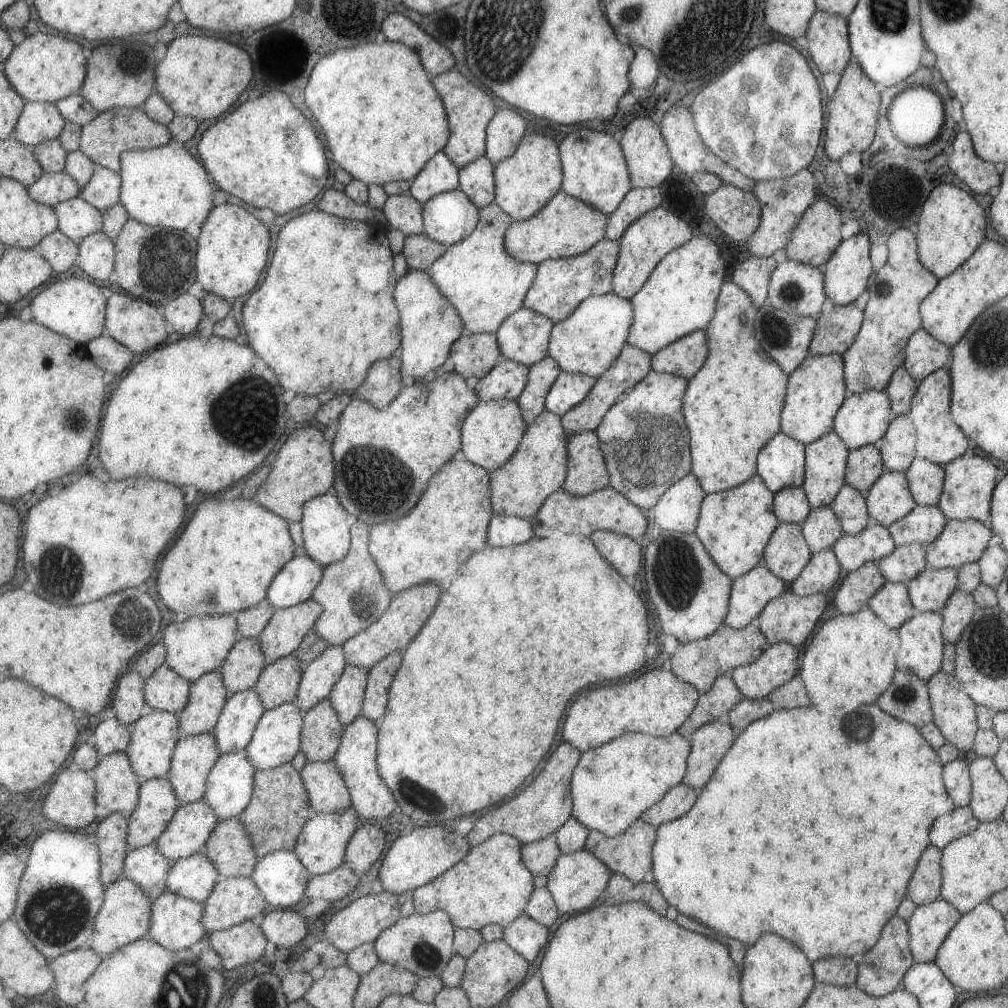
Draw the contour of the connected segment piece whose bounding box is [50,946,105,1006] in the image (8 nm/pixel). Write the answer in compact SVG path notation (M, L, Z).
M89 946L87 950L69 952L67 956L57 958L50 967L54 970L54 973L57 974L59 980L57 980L57 984L54 984L53 992L50 996L53 996L53 998L61 996L61 1000L63 1000L65 1004L69 1004L69 1006L77 1006L81 1000L85 1000L85 994L87 994L83 984L98 971L104 958L105 957L100 954L97 954L97 951L93 950L93 947L91 946Z

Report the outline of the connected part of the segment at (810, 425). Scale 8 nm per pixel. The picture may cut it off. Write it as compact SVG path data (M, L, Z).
M837 353L821 356L808 354L801 361L801 364L791 374L788 374L783 408L780 412L780 431L785 436L795 439L801 444L806 445L812 443L814 440L832 431L835 413L839 410L847 394L844 383L842 355Z

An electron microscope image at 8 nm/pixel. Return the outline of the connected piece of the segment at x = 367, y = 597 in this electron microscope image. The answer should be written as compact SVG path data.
M353 520L352 547L347 558L326 567L322 583L312 596L326 608L314 628L330 642L330 646L345 645L350 638L375 624L389 610L395 596L370 551L369 534L371 526L367 522Z

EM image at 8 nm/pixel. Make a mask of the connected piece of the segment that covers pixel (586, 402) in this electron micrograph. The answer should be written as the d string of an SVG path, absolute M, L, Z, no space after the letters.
M625 343L612 365L600 374L586 397L560 417L560 423L566 430L567 435L583 431L594 431L602 421L605 411L651 370L650 354L639 350L636 346Z

